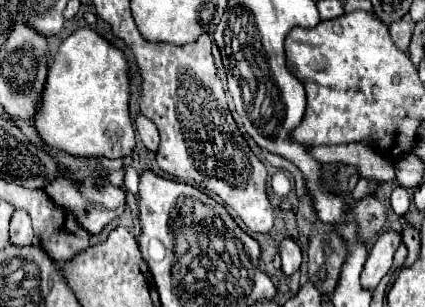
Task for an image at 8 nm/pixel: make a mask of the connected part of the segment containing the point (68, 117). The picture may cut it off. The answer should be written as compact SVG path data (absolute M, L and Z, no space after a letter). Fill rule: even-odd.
M80 28L62 40L56 58L50 64L46 86L38 104L38 116L34 118L36 132L48 148L66 152L70 156L126 158L134 148L134 128L128 112L128 96L128 64L124 54L94 30Z

